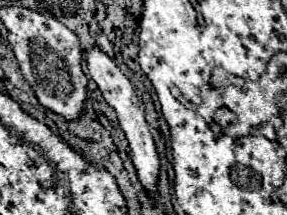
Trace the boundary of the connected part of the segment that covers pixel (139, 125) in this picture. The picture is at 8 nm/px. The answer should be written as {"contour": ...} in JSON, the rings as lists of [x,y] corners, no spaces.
{"contour":[[[94,46],[90,52],[88,52],[88,72],[90,72],[90,78],[98,84],[104,100],[116,110],[118,114],[118,122],[120,122],[120,128],[124,130],[128,142],[130,142],[130,154],[132,154],[132,162],[136,166],[136,172],[138,172],[138,180],[144,184],[144,188],[148,190],[148,194],[152,198],[156,198],[156,182],[158,182],[158,168],[160,168],[160,158],[158,158],[158,152],[156,152],[156,146],[154,146],[154,140],[152,140],[152,134],[148,130],[148,122],[144,118],[144,104],[142,104],[142,98],[136,94],[136,88],[132,86],[132,82],[120,72],[120,68],[114,64],[114,60],[102,52],[98,46]]]}

